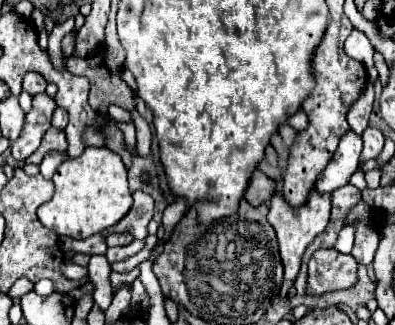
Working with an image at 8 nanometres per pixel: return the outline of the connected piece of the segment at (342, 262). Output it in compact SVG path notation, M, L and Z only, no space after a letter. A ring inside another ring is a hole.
M318 250L308 262L308 296L320 296L330 290L352 288L358 280L358 264L350 254L336 250Z

